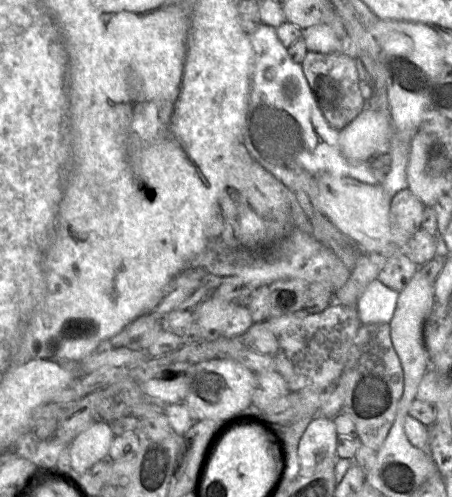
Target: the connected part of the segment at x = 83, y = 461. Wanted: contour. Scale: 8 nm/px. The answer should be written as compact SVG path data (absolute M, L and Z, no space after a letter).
M93 422L80 432L71 442L69 453L72 469L83 474L95 463L109 455L115 434L107 422Z

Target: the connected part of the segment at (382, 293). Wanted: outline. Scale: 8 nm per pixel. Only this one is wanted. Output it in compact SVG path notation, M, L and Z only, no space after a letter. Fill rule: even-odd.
M377 278L370 282L356 305L361 323L390 323L399 294Z

